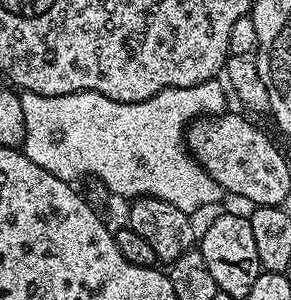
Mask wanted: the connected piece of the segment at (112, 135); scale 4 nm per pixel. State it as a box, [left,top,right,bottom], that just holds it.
[21,79,228,214]

